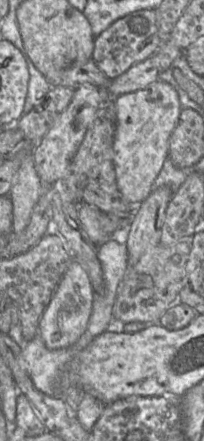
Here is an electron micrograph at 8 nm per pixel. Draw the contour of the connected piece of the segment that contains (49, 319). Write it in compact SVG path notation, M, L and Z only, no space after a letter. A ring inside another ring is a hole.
M71 261L38 324L37 336L51 350L73 345L86 330L94 300L94 291L86 270Z

